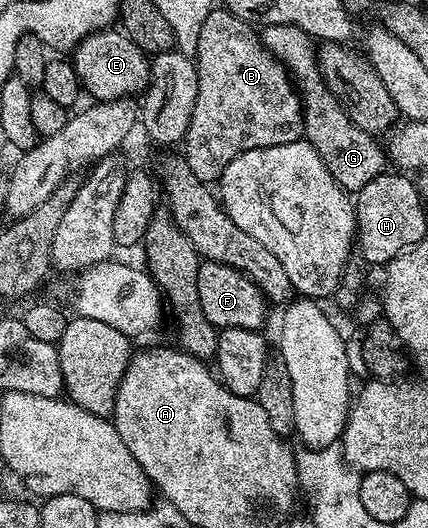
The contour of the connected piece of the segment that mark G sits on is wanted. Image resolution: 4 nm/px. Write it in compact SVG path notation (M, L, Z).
M265 26L261 30L261 41L263 47L269 50L280 64L287 67L303 104L303 138L315 149L317 156L321 156L321 160L325 164L325 168L329 168L333 180L337 180L337 184L341 184L343 190L357 192L361 188L365 188L365 184L369 184L369 180L384 173L389 159L380 139L374 134L357 128L357 124L353 124L353 120L345 112L343 105L333 96L333 92L329 92L329 88L321 76L316 39L310 38L304 30L296 26Z

